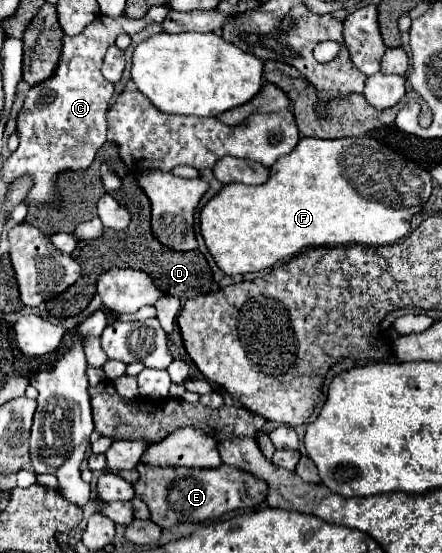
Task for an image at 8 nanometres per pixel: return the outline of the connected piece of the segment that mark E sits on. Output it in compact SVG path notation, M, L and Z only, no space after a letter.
M137 464L137 470L141 478L133 484L135 496L149 506L151 520L163 528L181 522L205 522L237 508L253 508L267 496L263 480L225 464L219 468L155 468Z

